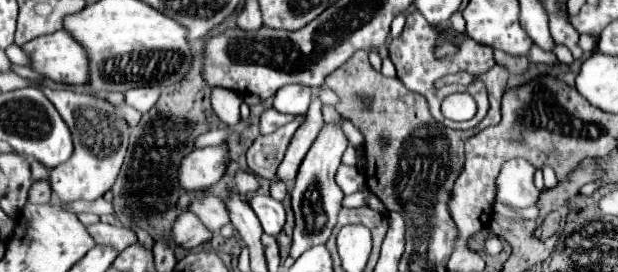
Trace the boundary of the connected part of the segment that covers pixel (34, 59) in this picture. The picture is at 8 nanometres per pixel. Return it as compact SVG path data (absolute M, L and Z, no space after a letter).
M67 31L43 35L21 49L29 57L29 67L41 77L65 85L87 83L87 55Z

